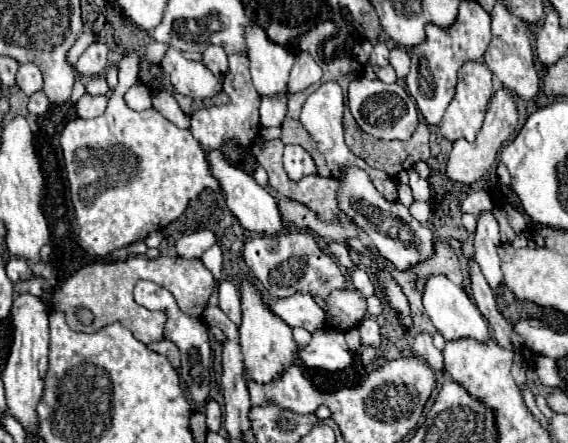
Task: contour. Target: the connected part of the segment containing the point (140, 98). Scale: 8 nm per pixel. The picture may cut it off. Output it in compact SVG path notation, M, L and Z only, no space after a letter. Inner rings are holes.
M135 84L127 90L125 102L131 110L147 110L151 108L151 90L143 84Z

